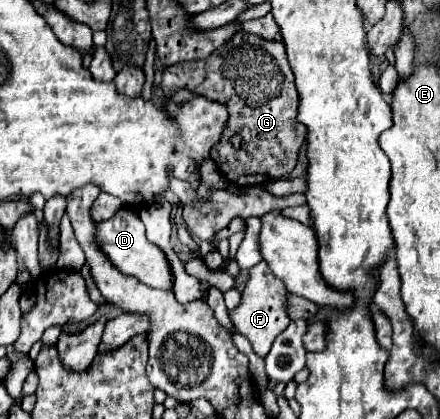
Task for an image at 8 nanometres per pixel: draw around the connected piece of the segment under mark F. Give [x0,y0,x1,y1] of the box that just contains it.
[229,261,291,357]

